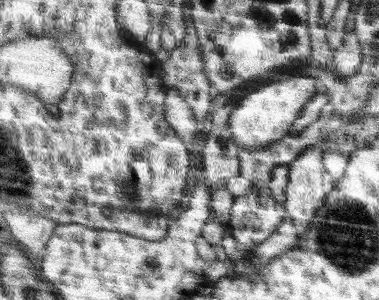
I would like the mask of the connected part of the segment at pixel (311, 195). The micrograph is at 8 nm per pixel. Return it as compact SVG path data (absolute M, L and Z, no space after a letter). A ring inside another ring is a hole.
M312 146L304 154L298 156L296 162L290 164L290 182L285 190L286 202L284 202L283 208L295 225L300 224L304 230L309 229L313 218L316 217L317 210L323 208L323 204L328 198L328 192L334 188L332 178L322 164L323 151L318 146Z

